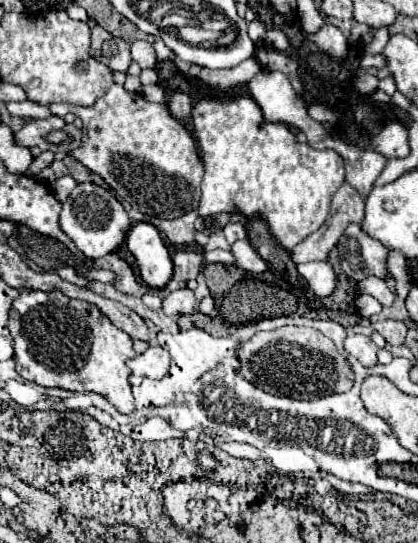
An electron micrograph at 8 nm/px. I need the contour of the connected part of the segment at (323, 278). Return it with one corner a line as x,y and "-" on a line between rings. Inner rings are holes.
327,261
299,265
299,273
307,279
317,297
329,297
335,289
335,273

